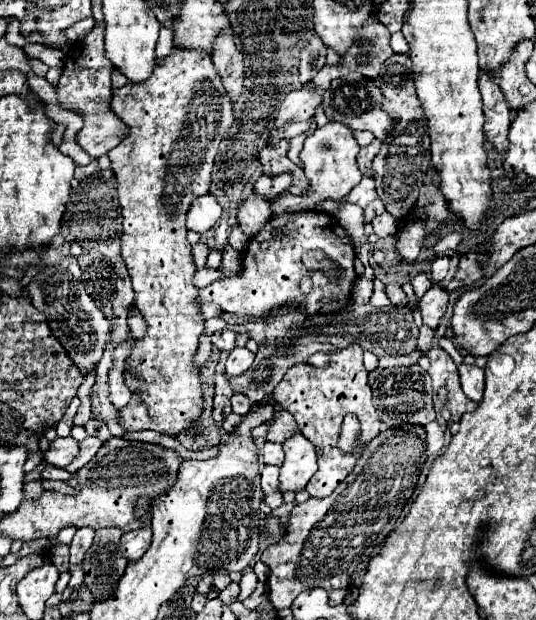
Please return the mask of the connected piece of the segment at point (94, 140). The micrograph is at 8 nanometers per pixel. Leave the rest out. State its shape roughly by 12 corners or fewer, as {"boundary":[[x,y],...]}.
{"boundary":[[104,23],[72,45],[58,103],[82,115],[76,143],[94,159],[128,135],[110,109]]}

